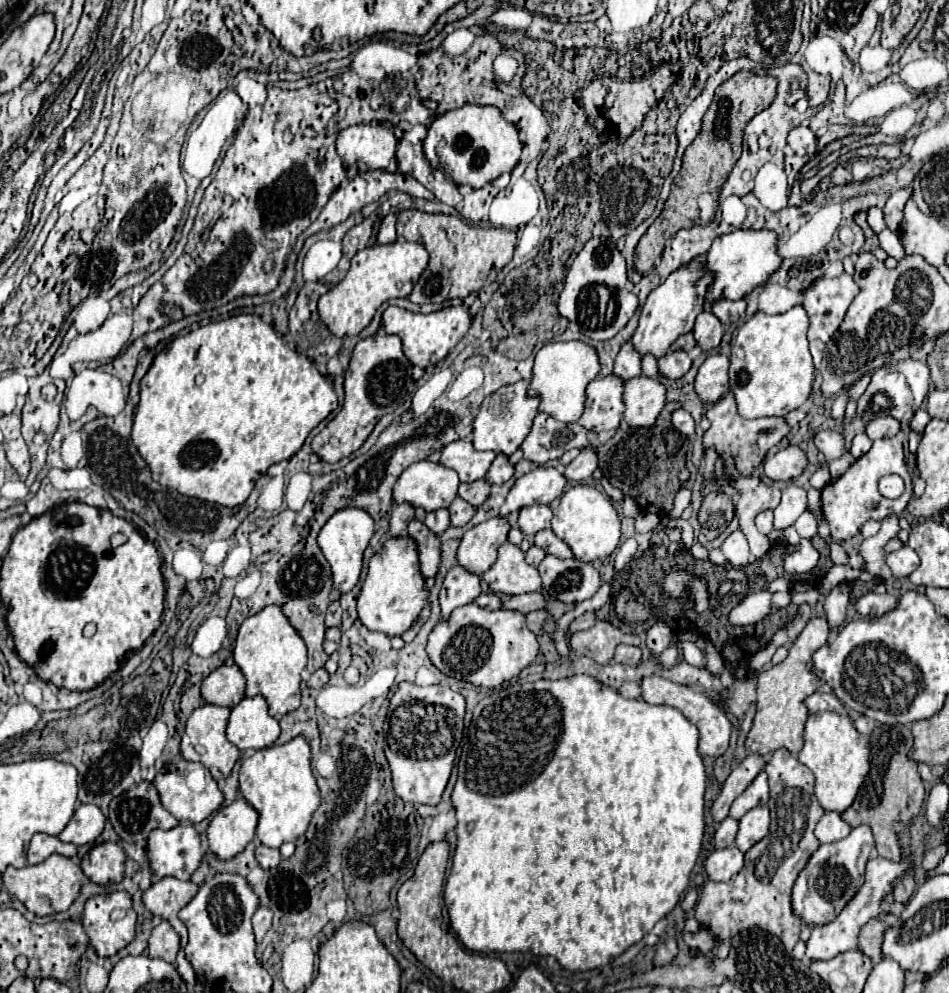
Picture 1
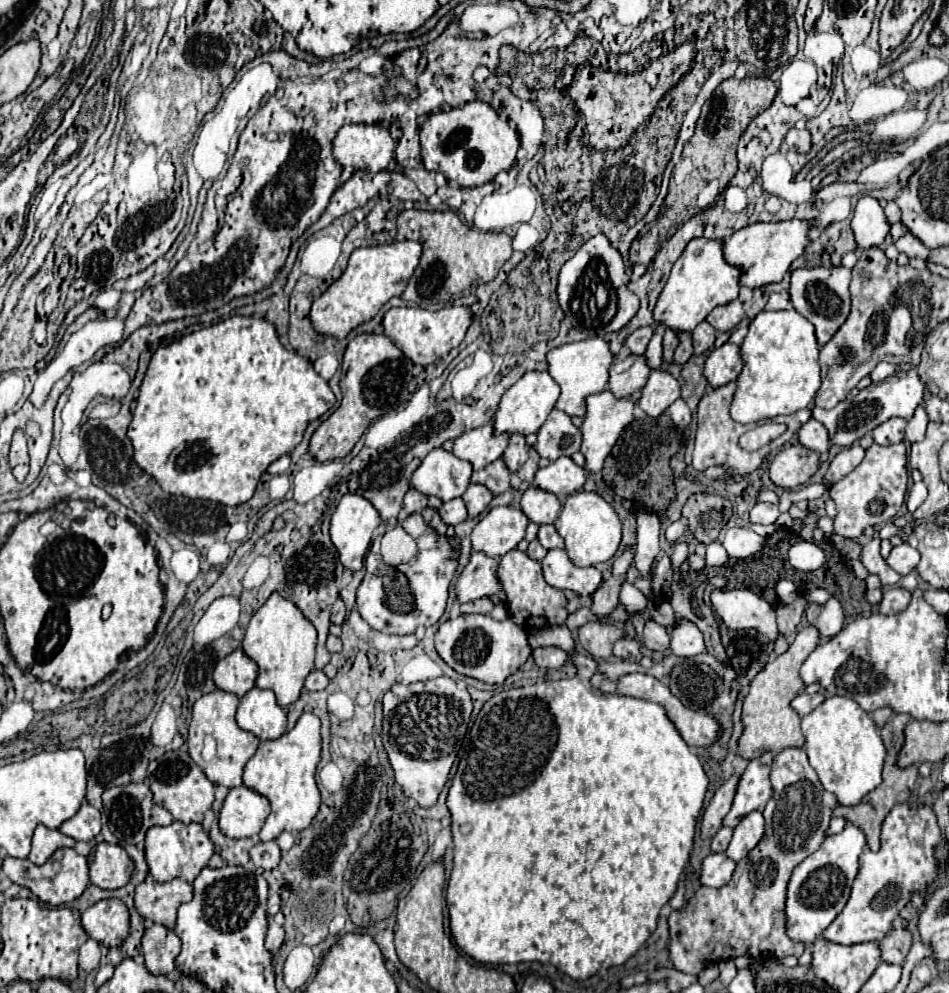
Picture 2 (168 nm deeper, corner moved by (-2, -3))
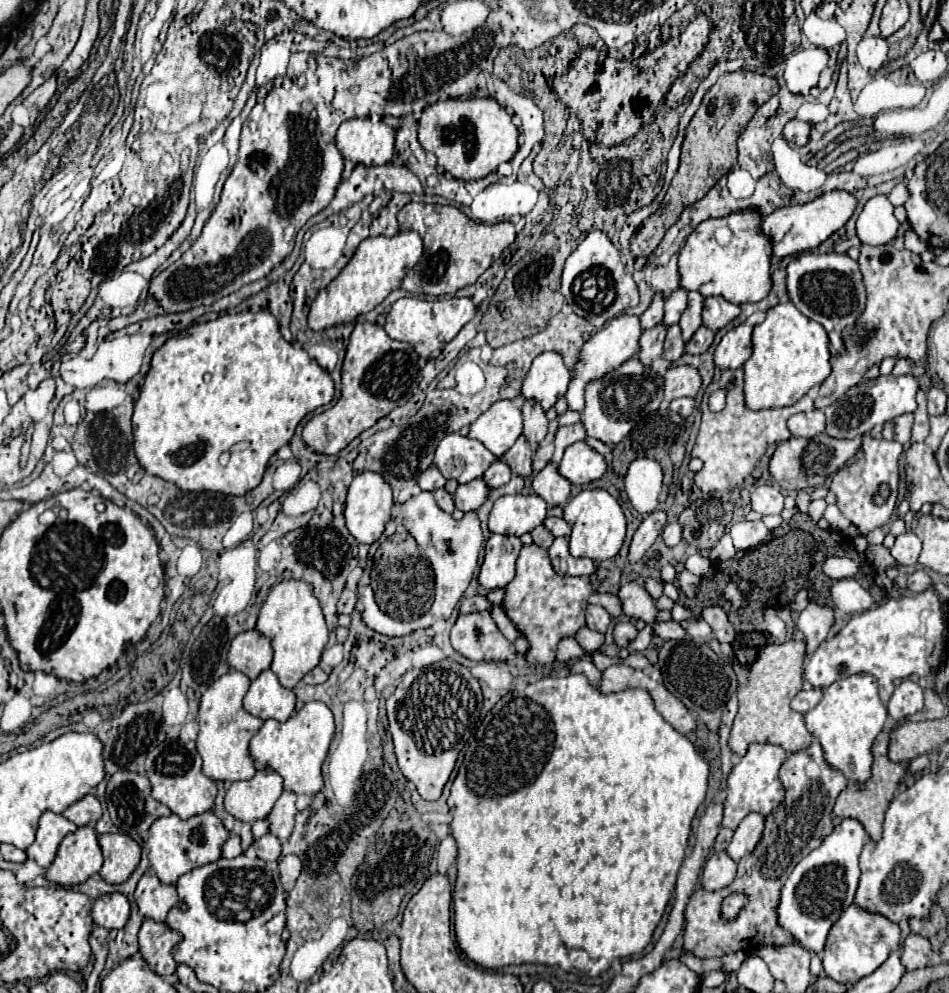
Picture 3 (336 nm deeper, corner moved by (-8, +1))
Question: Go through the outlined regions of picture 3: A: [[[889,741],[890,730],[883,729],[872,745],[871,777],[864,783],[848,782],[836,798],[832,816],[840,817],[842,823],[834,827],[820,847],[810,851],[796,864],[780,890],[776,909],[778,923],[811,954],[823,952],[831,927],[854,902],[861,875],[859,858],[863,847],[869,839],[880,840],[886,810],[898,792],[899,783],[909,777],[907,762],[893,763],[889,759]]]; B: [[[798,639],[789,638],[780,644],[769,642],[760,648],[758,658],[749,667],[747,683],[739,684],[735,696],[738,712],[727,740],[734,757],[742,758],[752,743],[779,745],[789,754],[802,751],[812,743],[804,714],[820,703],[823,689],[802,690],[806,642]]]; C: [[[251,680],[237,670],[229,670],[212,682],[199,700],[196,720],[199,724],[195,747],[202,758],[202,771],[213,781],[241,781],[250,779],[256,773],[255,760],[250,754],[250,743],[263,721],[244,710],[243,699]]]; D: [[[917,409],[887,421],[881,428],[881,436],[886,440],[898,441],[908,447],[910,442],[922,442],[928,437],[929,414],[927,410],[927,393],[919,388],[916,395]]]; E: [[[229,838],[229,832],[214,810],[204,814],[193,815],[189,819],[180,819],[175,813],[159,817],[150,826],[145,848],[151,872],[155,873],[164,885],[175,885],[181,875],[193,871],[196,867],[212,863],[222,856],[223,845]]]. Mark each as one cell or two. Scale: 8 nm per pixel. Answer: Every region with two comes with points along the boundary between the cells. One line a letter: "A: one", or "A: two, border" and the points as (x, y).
A: two, border (842, 819), (846, 817), (855, 818), (863, 826), (865, 833), (870, 838)
B: two, border (801, 690), (791, 699), (789, 705), (794, 710), (803, 714)
C: one
D: two, border (913, 413), (910, 429), (911, 441)
E: one

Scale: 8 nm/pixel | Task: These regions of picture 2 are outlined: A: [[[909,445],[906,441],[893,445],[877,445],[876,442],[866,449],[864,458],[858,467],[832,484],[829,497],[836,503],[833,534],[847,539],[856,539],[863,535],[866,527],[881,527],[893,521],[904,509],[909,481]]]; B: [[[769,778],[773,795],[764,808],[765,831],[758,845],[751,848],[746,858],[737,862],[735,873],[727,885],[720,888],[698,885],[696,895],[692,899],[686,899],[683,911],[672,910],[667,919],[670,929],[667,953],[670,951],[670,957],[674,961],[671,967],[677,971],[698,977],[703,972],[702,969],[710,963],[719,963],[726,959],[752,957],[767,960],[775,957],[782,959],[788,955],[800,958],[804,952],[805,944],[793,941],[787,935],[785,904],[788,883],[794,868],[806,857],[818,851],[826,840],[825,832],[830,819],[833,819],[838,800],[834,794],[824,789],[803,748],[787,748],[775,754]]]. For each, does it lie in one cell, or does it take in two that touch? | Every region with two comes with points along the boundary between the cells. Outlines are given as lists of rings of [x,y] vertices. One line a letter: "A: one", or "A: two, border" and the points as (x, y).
A: one
B: one

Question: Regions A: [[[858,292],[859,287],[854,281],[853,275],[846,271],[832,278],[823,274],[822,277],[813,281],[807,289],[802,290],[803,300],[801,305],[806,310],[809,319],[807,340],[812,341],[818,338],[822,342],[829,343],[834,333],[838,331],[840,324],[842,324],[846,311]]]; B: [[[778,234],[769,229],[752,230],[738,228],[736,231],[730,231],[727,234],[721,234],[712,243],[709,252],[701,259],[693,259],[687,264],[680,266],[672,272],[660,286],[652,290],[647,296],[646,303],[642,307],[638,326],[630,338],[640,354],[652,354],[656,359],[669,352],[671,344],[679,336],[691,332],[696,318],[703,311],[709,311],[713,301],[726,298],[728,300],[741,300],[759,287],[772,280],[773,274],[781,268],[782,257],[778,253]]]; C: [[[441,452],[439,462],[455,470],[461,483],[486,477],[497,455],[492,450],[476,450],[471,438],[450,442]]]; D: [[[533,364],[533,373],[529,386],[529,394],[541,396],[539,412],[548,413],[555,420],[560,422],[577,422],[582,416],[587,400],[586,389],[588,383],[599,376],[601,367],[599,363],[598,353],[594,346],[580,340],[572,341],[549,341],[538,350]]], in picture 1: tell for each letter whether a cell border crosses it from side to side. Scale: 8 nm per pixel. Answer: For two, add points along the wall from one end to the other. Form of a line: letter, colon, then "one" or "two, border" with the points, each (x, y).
A: one
B: two, border (704, 257), (707, 267), (714, 274), (714, 279), (709, 287), (703, 306), (704, 310)
C: one
D: one

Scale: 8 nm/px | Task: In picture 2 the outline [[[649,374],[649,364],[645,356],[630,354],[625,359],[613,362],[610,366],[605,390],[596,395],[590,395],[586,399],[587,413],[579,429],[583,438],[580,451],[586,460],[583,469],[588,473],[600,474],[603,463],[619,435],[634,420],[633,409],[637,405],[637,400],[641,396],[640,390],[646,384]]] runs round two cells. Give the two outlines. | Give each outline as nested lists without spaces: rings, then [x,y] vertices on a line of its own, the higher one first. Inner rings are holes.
[[[630,354],[610,366],[605,390],[612,392],[617,399],[630,397],[644,387],[649,374],[649,364],[645,356]]]
[[[602,390],[601,393],[590,395],[590,397],[586,399],[587,413],[583,417],[584,421],[579,429],[583,438],[580,451],[586,460],[583,469],[588,473],[600,474],[603,463],[605,463],[619,435],[621,435],[625,427],[634,420],[633,409],[635,409],[634,407],[637,405],[639,396],[641,396],[640,391],[630,397],[617,399],[617,396],[614,396],[612,392]]]

